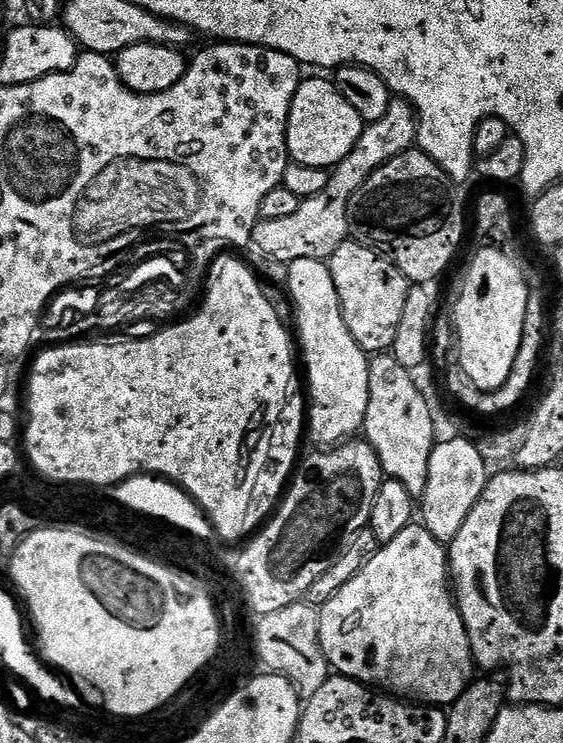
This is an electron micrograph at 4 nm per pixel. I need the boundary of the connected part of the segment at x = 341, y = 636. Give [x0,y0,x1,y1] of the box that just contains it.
[319,522,474,706]

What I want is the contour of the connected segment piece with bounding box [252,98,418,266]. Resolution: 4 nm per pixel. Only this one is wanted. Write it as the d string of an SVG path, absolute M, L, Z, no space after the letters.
M394 98L390 102L388 112L382 114L382 118L371 121L365 127L364 133L358 138L358 142L354 146L354 150L350 150L350 154L344 161L337 164L331 169L328 178L328 189L322 194L314 194L310 198L300 201L300 208L295 214L289 214L286 218L274 218L273 220L261 220L256 225L254 234L252 235L252 244L262 255L268 260L277 260L281 266L287 266L298 262L298 258L314 258L327 262L334 254L334 250L338 250L338 246L342 246L344 240L350 236L350 209L354 194L366 182L366 178L370 178L370 174L374 170L378 170L386 162L390 162L394 158L398 158L398 154L409 151L416 144L416 129L418 127L418 117L413 109L412 104L408 100Z

